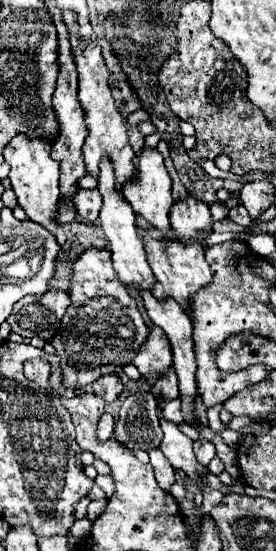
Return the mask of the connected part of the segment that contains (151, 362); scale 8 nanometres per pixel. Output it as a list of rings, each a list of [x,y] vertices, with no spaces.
[[[149,326],[149,338],[141,352],[133,358],[133,364],[141,374],[167,372],[173,364],[173,352],[169,348],[167,336],[157,326]]]

